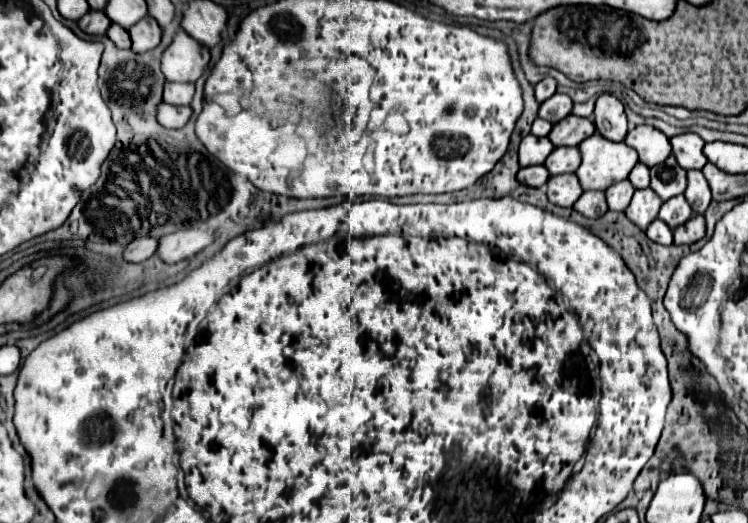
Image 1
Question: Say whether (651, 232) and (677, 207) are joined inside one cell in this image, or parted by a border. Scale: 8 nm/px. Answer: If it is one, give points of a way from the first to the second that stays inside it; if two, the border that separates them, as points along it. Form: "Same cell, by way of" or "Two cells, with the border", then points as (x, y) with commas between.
Two cells, with the border (657, 219), (663, 220), (671, 229), (673, 229)

